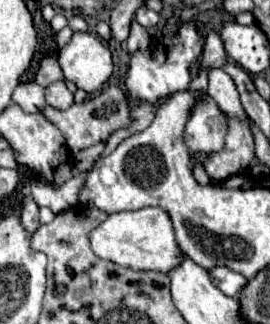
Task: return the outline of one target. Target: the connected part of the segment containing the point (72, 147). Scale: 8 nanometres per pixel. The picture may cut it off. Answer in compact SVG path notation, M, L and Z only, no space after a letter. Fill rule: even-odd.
M110 85L102 93L94 95L90 101L74 103L72 107L68 107L64 111L46 105L42 109L42 115L62 131L62 135L66 139L66 147L72 155L94 145L96 141L106 141L110 133L114 133L120 127L128 127L128 123L130 123L130 107L126 103L126 93L116 85Z

